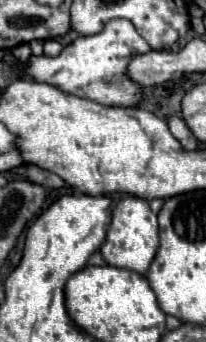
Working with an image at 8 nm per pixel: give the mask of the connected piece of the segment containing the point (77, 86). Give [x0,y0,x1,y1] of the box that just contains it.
[27,20,149,106]

